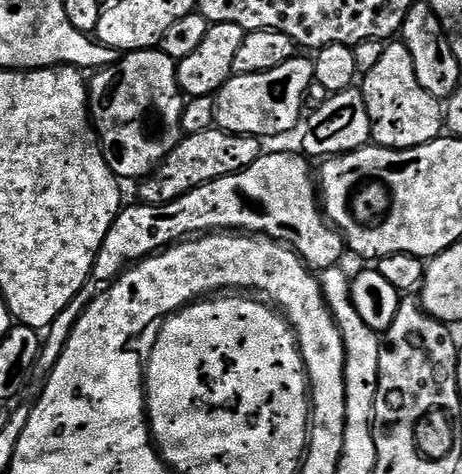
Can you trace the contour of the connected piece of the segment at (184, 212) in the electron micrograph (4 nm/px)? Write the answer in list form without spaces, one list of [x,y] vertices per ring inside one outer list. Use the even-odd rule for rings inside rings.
[[[267,151],[249,167],[205,183],[181,195],[176,201],[164,205],[134,203],[128,209],[127,206],[120,208],[115,222],[109,227],[109,235],[105,235],[105,243],[101,243],[101,251],[97,251],[90,279],[83,284],[81,291],[77,291],[77,295],[73,295],[69,307],[65,307],[65,311],[61,311],[61,315],[57,315],[57,319],[53,319],[51,326],[45,330],[39,346],[40,358],[48,359],[50,366],[57,363],[77,319],[81,319],[88,303],[103,292],[124,269],[136,261],[144,261],[169,245],[196,235],[216,231],[262,235],[294,249],[312,270],[322,271],[339,265],[345,254],[343,236],[327,220],[321,208],[317,177],[313,169],[311,173],[312,162],[296,153]]]

